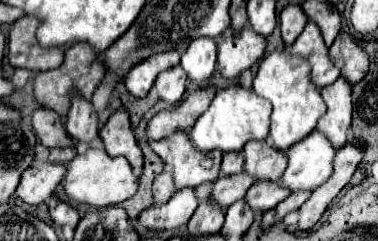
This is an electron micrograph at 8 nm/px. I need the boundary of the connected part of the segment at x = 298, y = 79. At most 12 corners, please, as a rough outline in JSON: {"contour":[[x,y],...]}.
{"contour":[[262,59],[254,93],[272,103],[278,151],[308,137],[326,103],[306,61]]}

